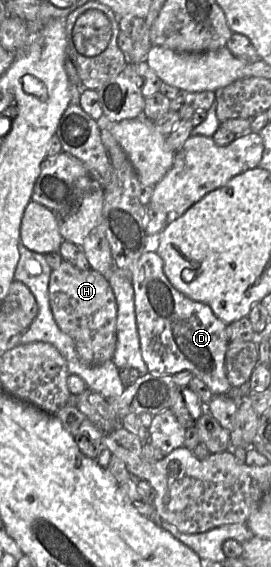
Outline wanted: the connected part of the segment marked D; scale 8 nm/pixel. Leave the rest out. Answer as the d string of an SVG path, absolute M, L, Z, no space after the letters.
M145 251L132 272L135 315L142 357L149 372L175 375L188 370L201 379L213 395L228 395L232 386L227 378L225 358L230 339L228 325L202 302L178 291L164 273L163 259Z

